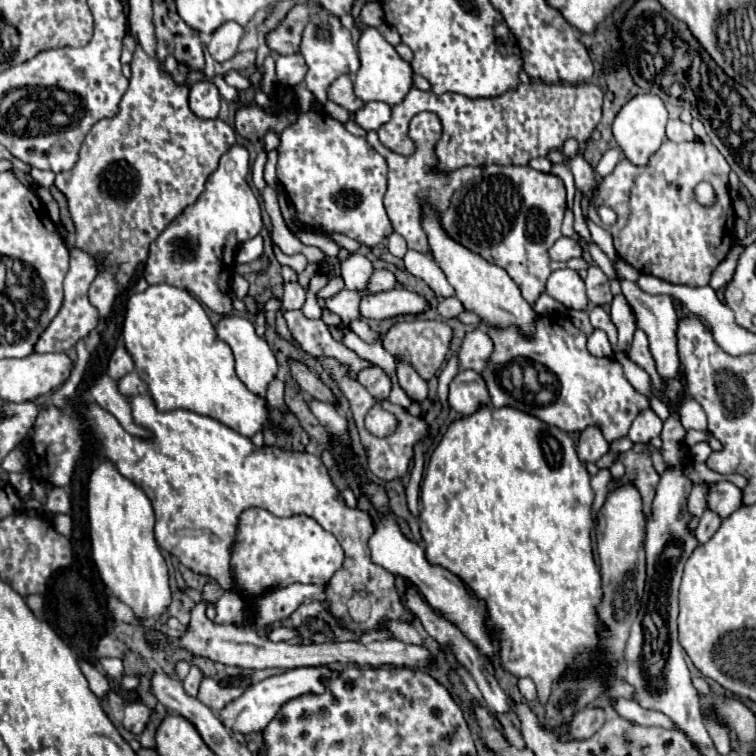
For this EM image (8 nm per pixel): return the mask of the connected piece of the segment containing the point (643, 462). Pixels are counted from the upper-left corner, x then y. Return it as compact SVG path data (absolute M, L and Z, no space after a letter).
M628 450L618 454L618 462L624 464L628 480L632 480L632 484L636 484L636 488L640 490L644 500L644 514L648 514L652 506L652 496L656 492L656 484L660 478L652 466L650 456L644 456L644 452L636 454L634 450Z

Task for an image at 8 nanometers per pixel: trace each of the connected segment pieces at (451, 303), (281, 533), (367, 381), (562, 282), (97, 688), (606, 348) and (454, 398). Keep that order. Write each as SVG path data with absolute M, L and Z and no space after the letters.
M456 296L444 298L444 302L438 306L438 312L442 314L442 318L458 318L466 308L462 306L462 302Z
M248 508L238 518L230 570L234 590L246 602L246 610L250 610L250 604L256 598L266 596L272 590L286 588L294 582L326 584L334 576L334 572L342 568L342 560L342 546L338 544L334 534L326 532L314 518L306 514L278 518L268 510Z
M374 366L374 368L366 368L358 374L358 382L378 400L388 400L388 394L390 394L390 380L388 376L382 372L382 368Z
M568 268L556 270L550 274L550 278L546 282L546 294L552 296L554 300L562 302L566 308L586 310L586 306L588 306L584 280L578 276L578 272L572 272Z
M80 660L80 670L82 670L82 674L86 676L86 680L88 680L88 684L90 684L90 690L92 690L98 698L106 698L106 692L110 690L108 678L106 678L100 670L96 670L90 662L86 662L86 660Z
M594 330L590 336L588 336L588 350L594 354L594 356L612 356L614 352L612 352L612 346L610 346L610 342L608 342L608 336L606 336L606 332L604 330Z
M460 372L450 382L450 408L460 412L462 416L470 416L482 406L490 404L490 396L486 384L478 372Z

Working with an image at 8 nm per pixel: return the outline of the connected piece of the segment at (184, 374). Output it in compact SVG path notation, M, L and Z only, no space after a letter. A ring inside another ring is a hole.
M156 284L148 286L144 292L136 292L128 298L126 306L126 320L124 320L124 342L128 352L134 358L136 372L140 378L148 384L150 396L156 402L156 408L160 412L186 408L202 416L212 416L214 420L220 420L228 428L236 430L238 434L252 438L256 432L270 430L272 434L284 434L286 430L272 420L272 408L270 404L260 398L258 394L250 392L244 382L234 372L234 356L226 342L220 342L216 336L216 330L212 322L208 320L204 308L198 304L194 296L190 296L188 290L170 286L170 284Z

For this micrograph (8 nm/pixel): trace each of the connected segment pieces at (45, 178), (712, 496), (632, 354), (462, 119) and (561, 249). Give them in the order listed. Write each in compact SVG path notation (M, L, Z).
M30 168L30 172L28 172L30 176L32 176L32 180L36 182L36 184L40 184L40 186L46 186L46 188L50 188L52 184L54 184L54 172L48 172L48 170L38 170L38 168Z
M726 480L712 484L708 494L708 508L718 512L722 518L726 518L740 506L742 506L742 490L738 486Z
M640 330L634 332L634 342L628 350L628 358L650 374L654 388L660 388L660 380L656 380L656 366L652 364L652 354L648 352L648 338L644 336L644 332L640 332Z
M528 82L518 84L514 90L506 90L502 96L496 98L466 98L460 94L442 94L436 96L434 92L424 92L418 88L410 88L410 92L404 96L404 100L396 106L392 106L392 116L386 124L378 128L380 142L402 156L410 156L414 152L412 140L408 140L408 122L418 112L434 112L440 116L444 132L440 142L436 144L436 160L438 168L442 172L454 172L464 166L484 166L484 164L514 164L514 166L526 166L532 158L544 156L548 148L562 148L566 138L576 138L578 142L586 140L592 130L596 128L600 116L602 116L602 90L596 84L544 84L544 82Z
M558 238L556 242L554 242L554 246L548 250L548 256L552 258L552 260L560 260L560 262L566 262L566 260L570 260L570 258L578 258L578 256L582 256L582 252L584 252L584 248L580 246L580 242L576 242L574 238Z

